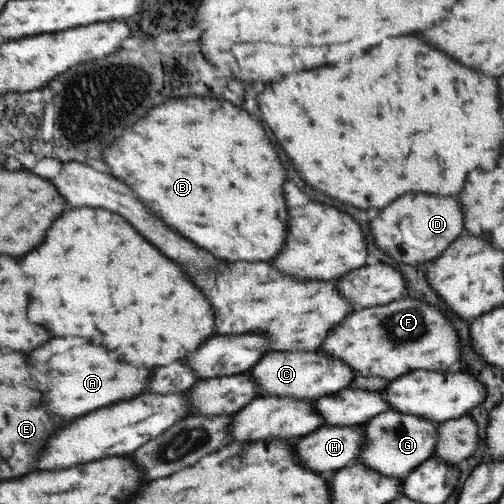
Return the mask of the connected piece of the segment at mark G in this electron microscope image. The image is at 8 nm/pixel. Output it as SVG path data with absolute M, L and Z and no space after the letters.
M393 410L368 421L360 425L363 428L362 436L366 435L366 440L362 442L362 454L356 458L356 463L364 464L382 475L406 478L420 464L426 463L436 450L439 433L438 424L434 421Z

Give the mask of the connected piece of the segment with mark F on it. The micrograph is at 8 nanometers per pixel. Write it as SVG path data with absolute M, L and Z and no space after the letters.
M406 298L350 312L336 328L332 328L318 350L346 361L356 376L392 380L412 371L446 373L455 370L462 356L460 344L450 314L446 320L446 312L442 312L440 306Z

